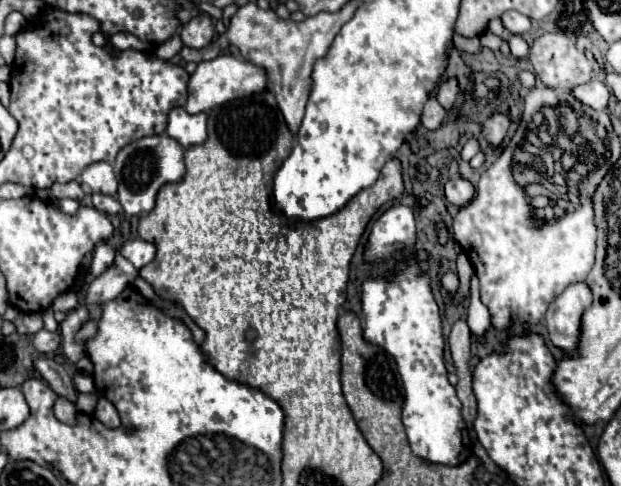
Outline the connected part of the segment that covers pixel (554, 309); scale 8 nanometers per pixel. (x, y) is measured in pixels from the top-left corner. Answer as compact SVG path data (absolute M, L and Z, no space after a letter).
M586 282L570 284L556 296L546 310L546 328L554 346L564 352L574 352L580 334L580 316L592 304L592 290Z

